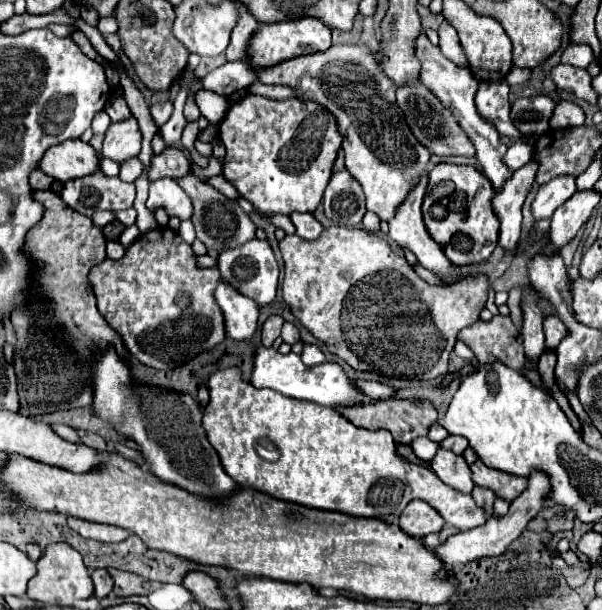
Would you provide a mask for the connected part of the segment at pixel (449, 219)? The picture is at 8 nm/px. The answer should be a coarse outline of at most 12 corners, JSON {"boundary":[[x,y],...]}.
{"boundary":[[475,167],[429,173],[423,221],[453,265],[497,247],[493,185]]}

